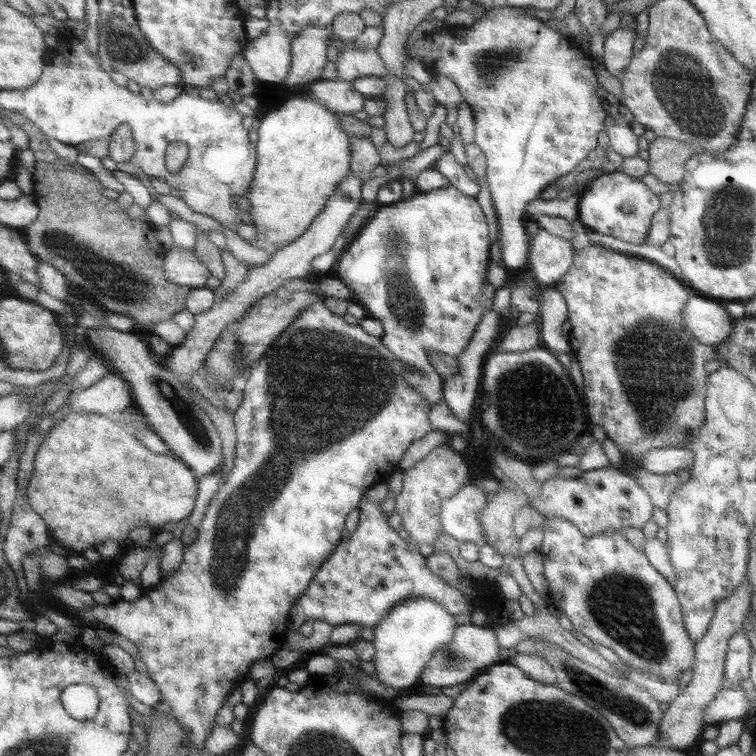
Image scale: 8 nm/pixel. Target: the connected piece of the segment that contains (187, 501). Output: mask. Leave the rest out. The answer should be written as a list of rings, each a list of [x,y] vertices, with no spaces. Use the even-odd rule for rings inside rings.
[[[94,412],[70,414],[70,416],[67,416],[66,419],[53,427],[51,432],[52,434],[46,438],[46,442],[43,442],[40,447],[35,474],[27,492],[34,510],[44,517],[44,520],[48,523],[48,527],[52,530],[52,537],[57,548],[63,551],[71,551],[72,553],[85,554],[89,548],[98,548],[102,543],[106,543],[106,541],[112,539],[122,544],[125,540],[131,540],[132,531],[138,529],[138,527],[148,525],[150,529],[158,531],[160,527],[164,527],[164,525],[168,525],[170,522],[179,524],[180,520],[184,520],[184,518],[188,518],[188,516],[194,514],[196,502],[198,502],[201,493],[201,480],[195,474],[195,471],[187,463],[178,460],[178,458],[172,458],[172,456],[166,456],[166,454],[160,454],[151,450],[148,445],[143,444],[142,440],[130,428],[120,423],[116,417],[94,414]]]

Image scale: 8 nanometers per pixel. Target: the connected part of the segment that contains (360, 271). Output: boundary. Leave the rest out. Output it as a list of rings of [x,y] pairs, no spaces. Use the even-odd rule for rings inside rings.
[[[450,185],[446,188],[440,188],[426,193],[418,192],[416,196],[412,196],[412,198],[378,207],[346,245],[343,254],[339,256],[338,277],[340,277],[340,280],[352,291],[353,300],[363,308],[364,314],[376,318],[382,323],[383,342],[392,350],[392,353],[396,354],[401,360],[401,363],[406,365],[408,371],[404,373],[404,378],[409,382],[408,386],[412,386],[412,388],[416,390],[416,394],[420,394],[422,400],[426,400],[431,407],[444,399],[445,381],[444,377],[430,364],[428,353],[430,351],[436,351],[457,358],[462,350],[468,346],[472,333],[475,331],[475,326],[480,322],[486,310],[486,305],[481,303],[479,298],[482,296],[482,290],[484,290],[484,284],[486,284],[487,281],[486,272],[488,272],[489,258],[491,258],[490,246],[488,224],[486,223],[484,212],[478,200],[463,194],[460,190]]]

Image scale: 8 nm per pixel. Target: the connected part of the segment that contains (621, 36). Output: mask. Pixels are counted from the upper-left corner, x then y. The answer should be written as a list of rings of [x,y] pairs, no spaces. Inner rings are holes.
[[[618,27],[604,40],[604,66],[612,76],[620,77],[634,54],[636,30]]]

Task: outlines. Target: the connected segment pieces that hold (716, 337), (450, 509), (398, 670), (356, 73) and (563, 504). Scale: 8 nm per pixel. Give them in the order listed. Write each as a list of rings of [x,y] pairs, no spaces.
[[[702,294],[691,295],[683,310],[683,319],[689,334],[692,333],[694,338],[715,347],[722,344],[733,333],[735,323],[735,318],[730,316],[726,306],[722,306],[714,300],[706,300],[706,298],[702,298]]]
[[[471,483],[443,502],[440,524],[444,533],[460,543],[477,545],[485,543],[484,528],[480,524],[479,512],[488,504],[489,495],[484,489]]]
[[[418,595],[399,602],[386,618],[383,618],[378,625],[374,627],[375,637],[372,641],[376,647],[376,654],[372,662],[377,672],[377,678],[384,684],[402,692],[402,694],[411,691],[419,684],[420,675],[426,668],[428,661],[434,656],[434,653],[445,644],[448,644],[454,636],[457,624],[454,615],[445,609],[445,606],[431,598]]]
[[[345,48],[340,56],[340,79],[356,80],[363,76],[384,76],[387,74],[384,60],[372,48]]]
[[[613,467],[583,472],[574,478],[553,477],[541,483],[541,494],[538,498],[529,501],[535,509],[538,509],[545,517],[567,518],[576,526],[584,536],[592,538],[596,534],[608,531],[624,532],[626,529],[644,529],[648,520],[652,519],[653,502],[649,494],[625,471]]]

